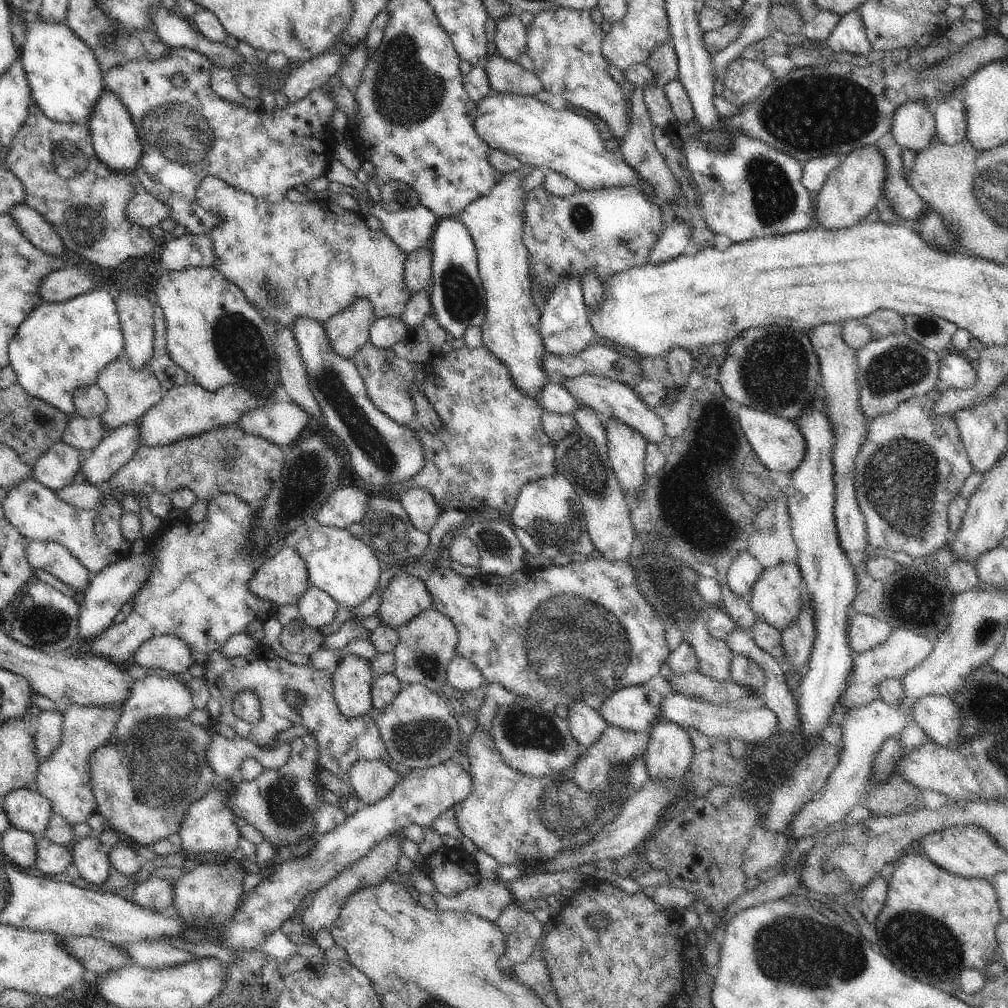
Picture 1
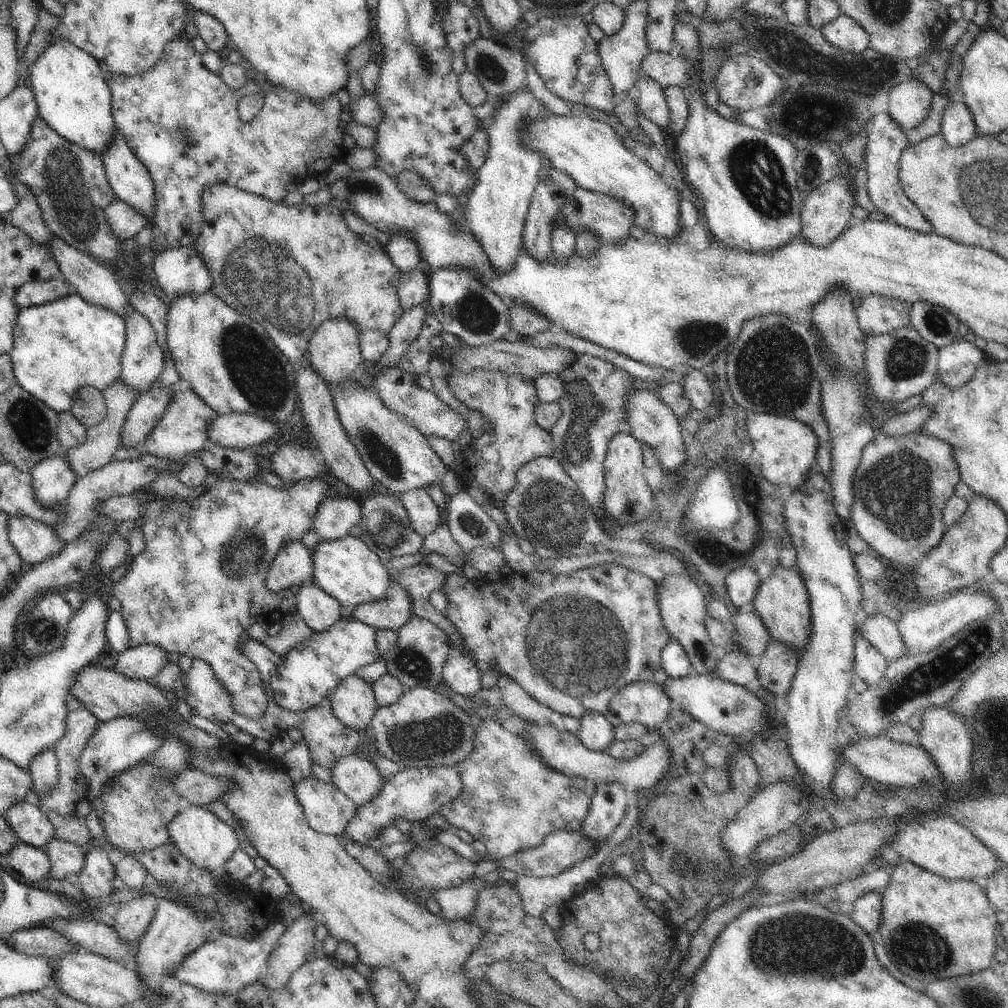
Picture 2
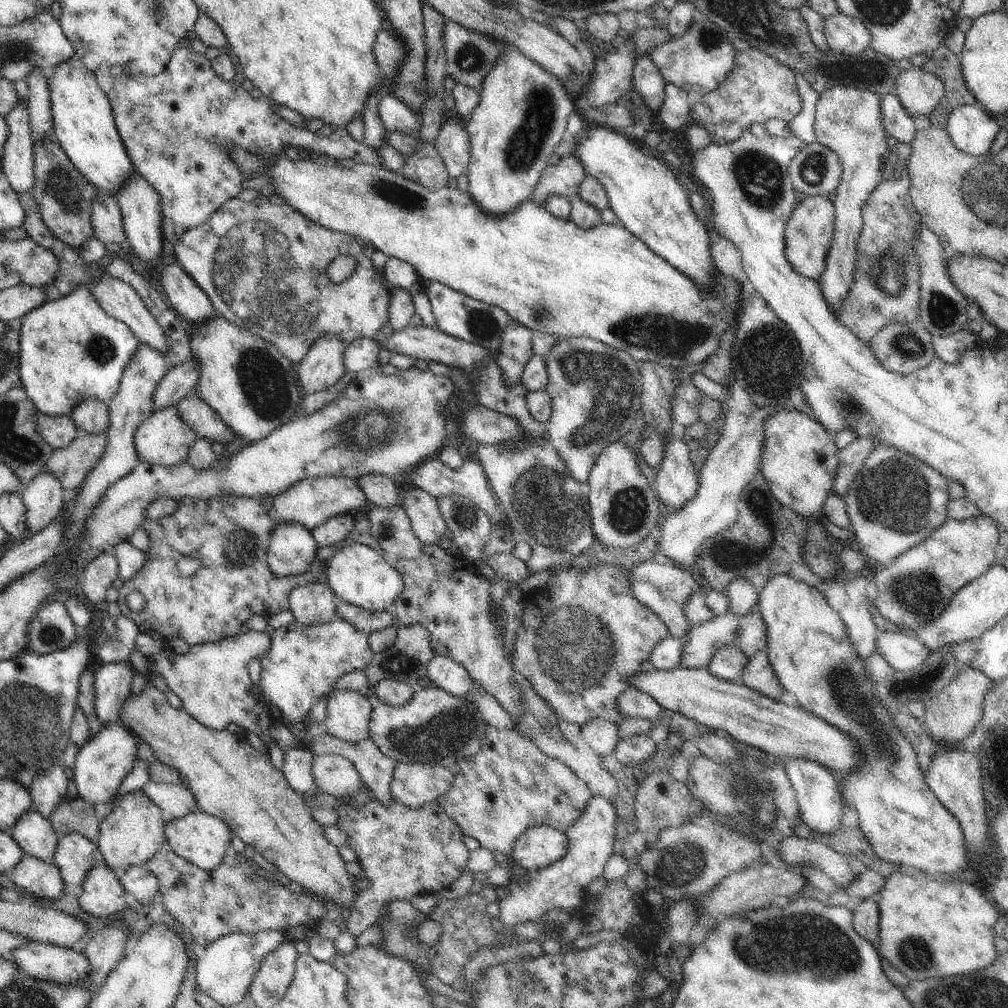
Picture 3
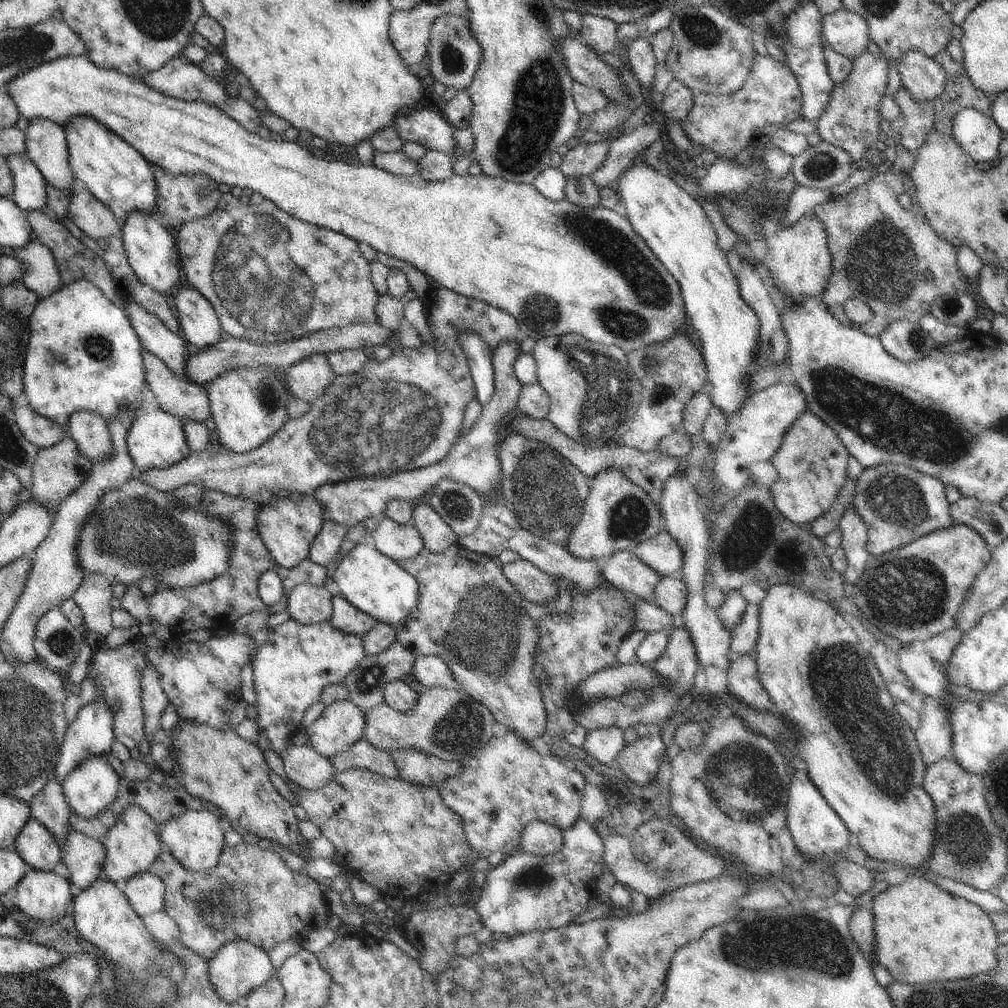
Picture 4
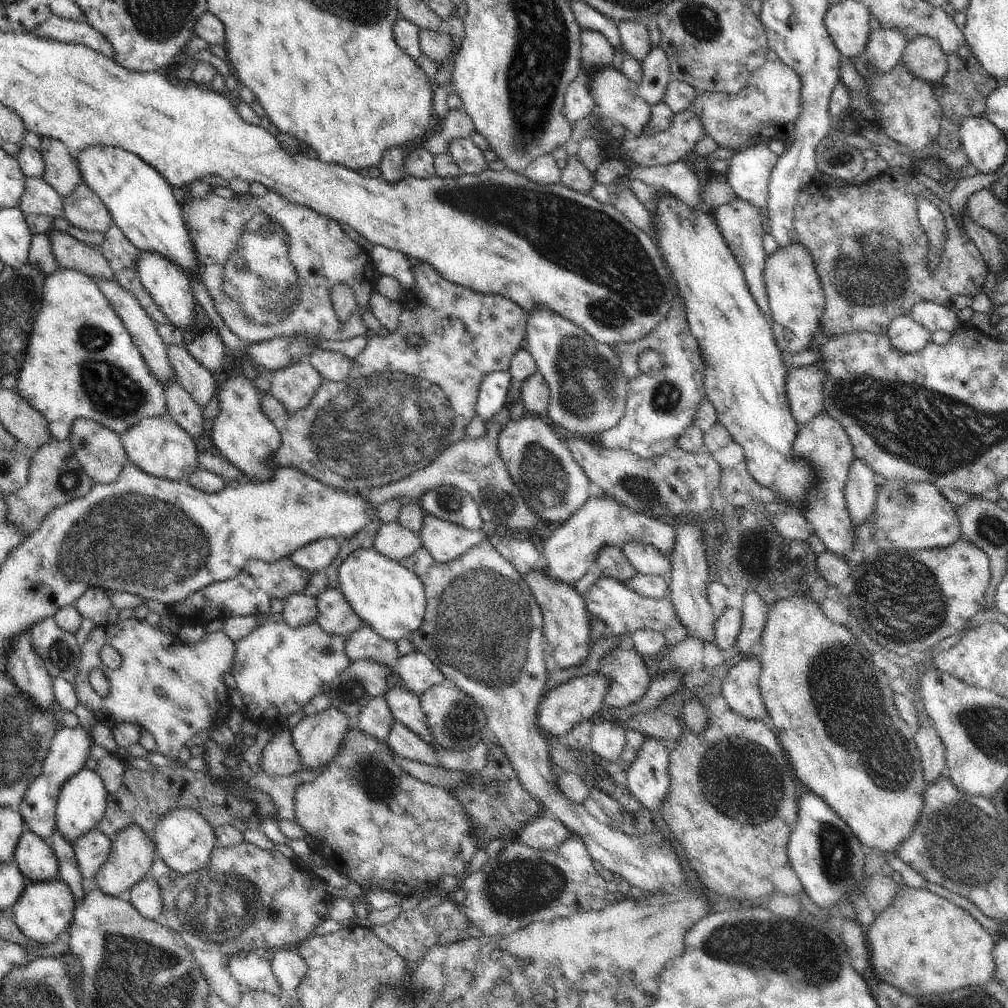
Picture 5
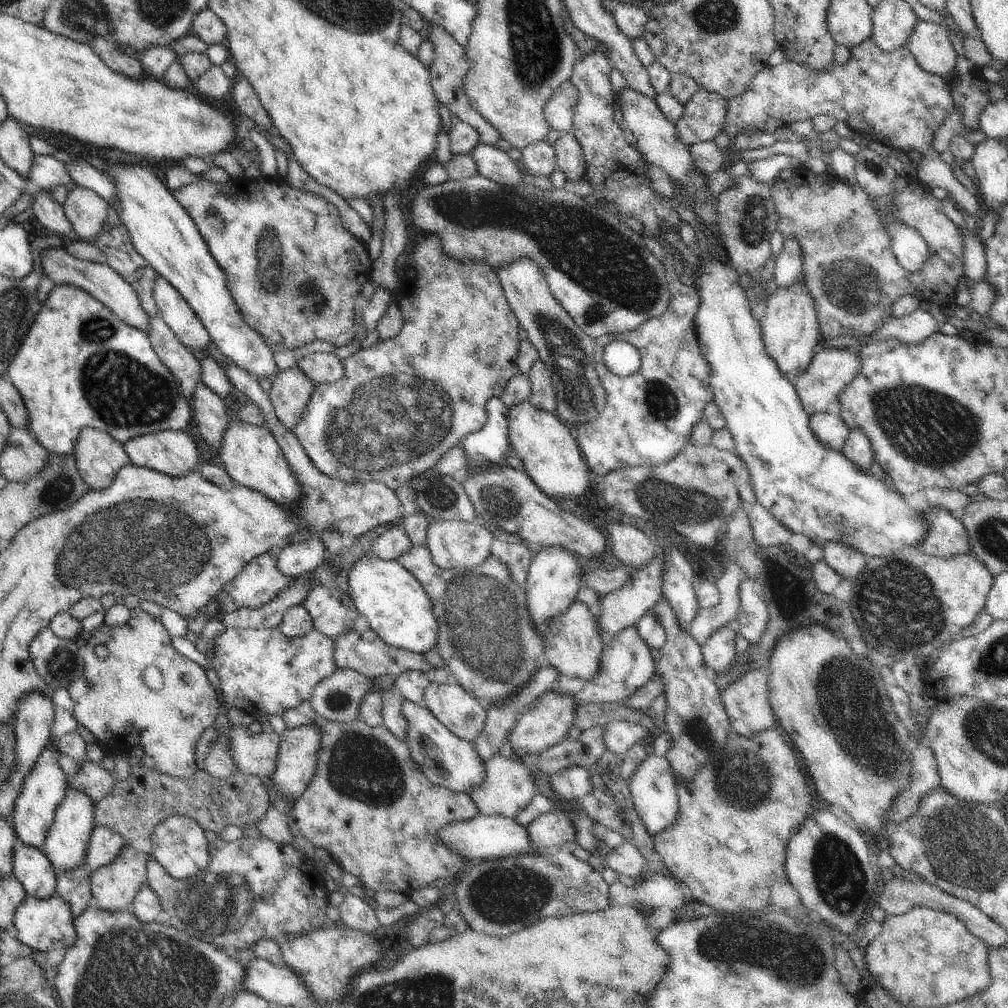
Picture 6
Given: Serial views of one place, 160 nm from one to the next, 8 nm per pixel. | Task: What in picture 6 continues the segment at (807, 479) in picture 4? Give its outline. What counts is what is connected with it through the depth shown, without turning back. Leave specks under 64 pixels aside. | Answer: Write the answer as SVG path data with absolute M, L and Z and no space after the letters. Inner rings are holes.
M820 412L809 420L810 431L822 442L822 446L843 452L848 440L849 429L846 422L838 414ZM828 543L823 546L823 560L842 578L856 580L866 568L866 557L862 552L846 544Z

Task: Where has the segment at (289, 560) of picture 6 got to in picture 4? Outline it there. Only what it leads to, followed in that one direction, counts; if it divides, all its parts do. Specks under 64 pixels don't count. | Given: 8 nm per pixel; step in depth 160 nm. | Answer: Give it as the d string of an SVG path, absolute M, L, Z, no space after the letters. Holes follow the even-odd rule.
M325 521L323 529L316 535L315 541L311 544L307 557L316 564L327 566L336 556L347 532L346 525Z

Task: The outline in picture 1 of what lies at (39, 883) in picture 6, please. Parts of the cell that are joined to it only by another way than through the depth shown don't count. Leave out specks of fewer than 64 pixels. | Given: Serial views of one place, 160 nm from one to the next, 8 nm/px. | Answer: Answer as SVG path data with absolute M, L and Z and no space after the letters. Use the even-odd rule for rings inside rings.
M34 788L10 791L2 805L10 824L37 838L46 830L52 815L50 801Z

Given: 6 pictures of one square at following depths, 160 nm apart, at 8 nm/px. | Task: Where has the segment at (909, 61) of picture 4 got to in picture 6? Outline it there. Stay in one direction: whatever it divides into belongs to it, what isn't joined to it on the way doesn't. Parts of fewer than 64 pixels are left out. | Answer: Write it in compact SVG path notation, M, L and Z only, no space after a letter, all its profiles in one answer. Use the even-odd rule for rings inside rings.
M918 20L908 38L907 46L923 70L944 78L954 73L959 55L944 26Z

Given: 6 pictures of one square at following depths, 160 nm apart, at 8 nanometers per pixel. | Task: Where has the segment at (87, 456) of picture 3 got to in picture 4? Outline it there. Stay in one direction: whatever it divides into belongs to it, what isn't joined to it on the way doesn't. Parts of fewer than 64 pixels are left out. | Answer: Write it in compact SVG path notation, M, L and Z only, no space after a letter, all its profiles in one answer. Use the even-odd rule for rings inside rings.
M67 433L53 447L39 449L34 466L32 467L33 491L32 499L42 503L47 509L56 514L59 506L86 480L93 462L80 454L76 441Z

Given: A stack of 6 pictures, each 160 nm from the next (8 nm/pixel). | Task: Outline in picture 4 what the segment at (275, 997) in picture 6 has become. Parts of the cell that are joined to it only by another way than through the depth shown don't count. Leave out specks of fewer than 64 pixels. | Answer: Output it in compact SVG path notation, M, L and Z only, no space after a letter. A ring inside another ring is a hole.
M234 939L224 944L209 960L208 974L212 988L228 1004L236 1003L238 998L247 996L252 989L267 981L276 969L272 967L268 953L263 948L242 939Z

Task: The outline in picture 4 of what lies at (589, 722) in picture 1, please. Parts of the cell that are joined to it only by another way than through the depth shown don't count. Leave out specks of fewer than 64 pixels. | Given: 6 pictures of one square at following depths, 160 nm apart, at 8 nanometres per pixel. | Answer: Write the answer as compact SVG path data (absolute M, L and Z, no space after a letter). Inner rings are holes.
M608 727L587 731L583 749L603 765L610 765L626 745L623 730Z

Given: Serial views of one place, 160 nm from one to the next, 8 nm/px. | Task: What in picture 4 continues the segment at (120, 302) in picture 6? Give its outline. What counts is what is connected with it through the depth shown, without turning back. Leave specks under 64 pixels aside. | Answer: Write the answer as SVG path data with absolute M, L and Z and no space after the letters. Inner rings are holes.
M143 348L145 381L160 408L180 420L203 423L211 417L207 389L177 377L156 355Z

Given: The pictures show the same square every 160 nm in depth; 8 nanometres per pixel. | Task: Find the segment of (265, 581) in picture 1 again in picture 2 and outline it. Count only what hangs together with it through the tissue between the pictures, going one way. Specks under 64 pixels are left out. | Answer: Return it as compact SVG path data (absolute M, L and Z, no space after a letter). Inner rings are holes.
M292 540L273 559L268 570L266 585L271 592L294 591L313 581L314 556L302 540Z

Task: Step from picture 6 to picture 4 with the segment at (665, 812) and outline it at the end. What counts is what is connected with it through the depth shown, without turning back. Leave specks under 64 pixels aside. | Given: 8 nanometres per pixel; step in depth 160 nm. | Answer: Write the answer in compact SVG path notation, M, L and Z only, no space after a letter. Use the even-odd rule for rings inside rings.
M649 732L636 742L627 744L616 756L614 763L640 788L648 788L660 770L658 765L666 760L665 750L667 748L661 734Z

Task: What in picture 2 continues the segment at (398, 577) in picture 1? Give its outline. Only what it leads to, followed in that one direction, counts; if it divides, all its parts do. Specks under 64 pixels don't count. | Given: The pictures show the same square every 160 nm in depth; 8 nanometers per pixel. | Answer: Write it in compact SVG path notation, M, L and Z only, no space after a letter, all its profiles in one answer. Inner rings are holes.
M392 582L387 598L356 606L352 610L352 618L376 630L388 629L397 632L413 618L410 594L402 590L402 586Z

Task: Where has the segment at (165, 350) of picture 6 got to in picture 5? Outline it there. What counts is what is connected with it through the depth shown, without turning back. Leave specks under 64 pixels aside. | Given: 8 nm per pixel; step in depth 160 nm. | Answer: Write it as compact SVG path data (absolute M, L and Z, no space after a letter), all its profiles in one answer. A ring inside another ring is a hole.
M174 376L165 388L168 416L179 424L194 440L198 440L204 432L203 410L182 388Z

